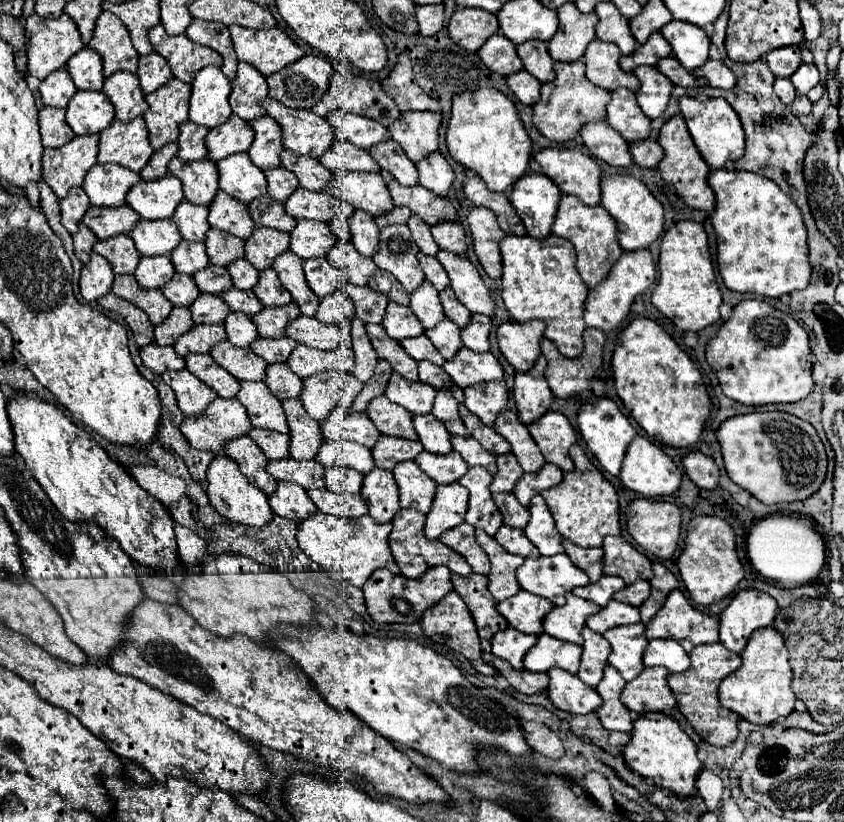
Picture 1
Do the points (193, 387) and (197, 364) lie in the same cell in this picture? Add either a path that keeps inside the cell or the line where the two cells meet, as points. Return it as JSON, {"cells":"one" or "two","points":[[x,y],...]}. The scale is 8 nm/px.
{"cells":"two","points":[[185,369],[194,374],[206,386],[212,388],[219,397]]}

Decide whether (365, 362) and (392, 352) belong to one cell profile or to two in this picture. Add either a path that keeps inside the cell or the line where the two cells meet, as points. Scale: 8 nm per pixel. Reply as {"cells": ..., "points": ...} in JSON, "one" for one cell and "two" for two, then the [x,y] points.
{"cells":"two","points":[[365,323],[366,334],[379,359]]}

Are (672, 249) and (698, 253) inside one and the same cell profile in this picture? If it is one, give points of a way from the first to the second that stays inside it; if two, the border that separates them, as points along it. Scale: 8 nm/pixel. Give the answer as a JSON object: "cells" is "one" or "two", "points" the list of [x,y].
{"cells":"one","points":[[683,260]]}

